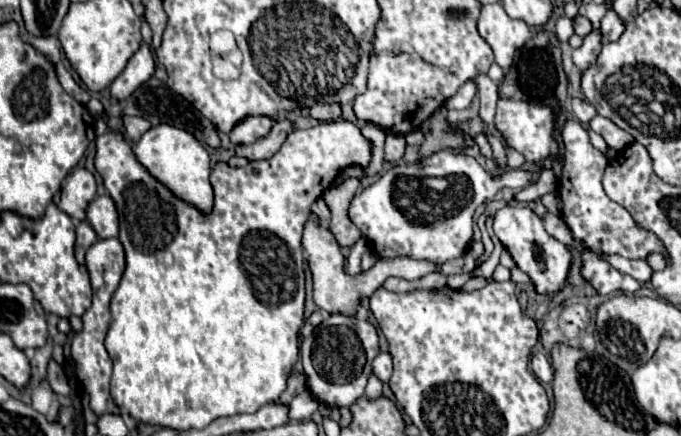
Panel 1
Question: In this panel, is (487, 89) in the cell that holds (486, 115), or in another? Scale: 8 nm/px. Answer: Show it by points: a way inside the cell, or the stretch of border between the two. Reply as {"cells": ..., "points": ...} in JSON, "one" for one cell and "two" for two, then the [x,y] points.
{"cells":"one","points":[[491,102]]}

